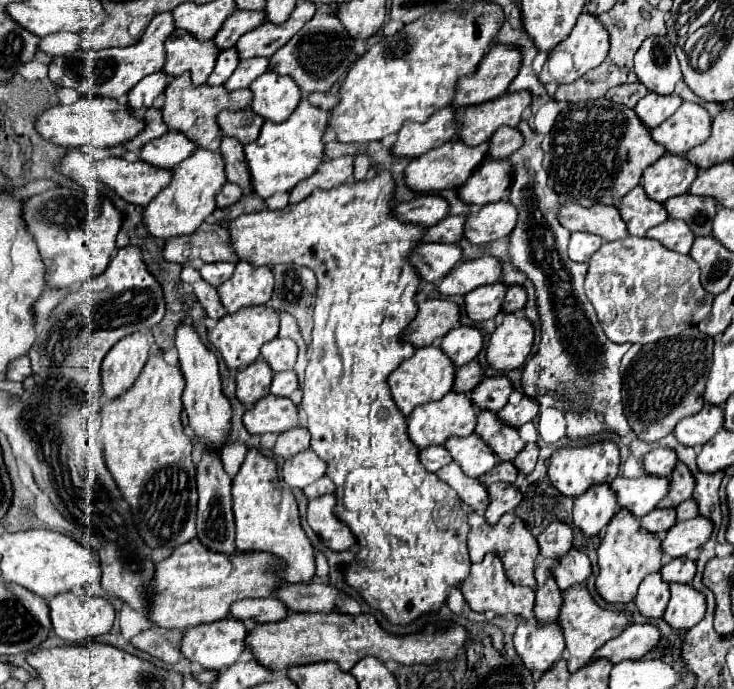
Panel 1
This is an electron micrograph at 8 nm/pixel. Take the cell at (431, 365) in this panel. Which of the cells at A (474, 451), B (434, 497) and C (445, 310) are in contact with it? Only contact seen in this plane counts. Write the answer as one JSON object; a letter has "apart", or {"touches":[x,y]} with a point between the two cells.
{"A":"apart","B":{"touches":[390,388]},"C":{"touches":[427,345]}}

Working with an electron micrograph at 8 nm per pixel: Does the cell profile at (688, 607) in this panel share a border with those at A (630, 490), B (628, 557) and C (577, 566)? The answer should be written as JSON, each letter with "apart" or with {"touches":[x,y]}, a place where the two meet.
{"A":"apart","B":"apart","C":"apart"}

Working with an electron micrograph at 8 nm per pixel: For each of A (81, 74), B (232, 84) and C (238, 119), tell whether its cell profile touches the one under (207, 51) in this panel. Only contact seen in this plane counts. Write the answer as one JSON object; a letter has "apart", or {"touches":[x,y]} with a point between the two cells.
{"A":{"touches":[163,49]},"B":"apart","C":"apart"}

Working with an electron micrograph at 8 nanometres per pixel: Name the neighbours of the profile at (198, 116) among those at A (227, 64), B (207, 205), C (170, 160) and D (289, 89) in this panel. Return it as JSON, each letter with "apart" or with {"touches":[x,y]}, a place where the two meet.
{"A":{"touches":[213,85]},"B":{"touches":[207,150]},"C":{"touches":[184,135]},"D":{"touches":[252,95]}}

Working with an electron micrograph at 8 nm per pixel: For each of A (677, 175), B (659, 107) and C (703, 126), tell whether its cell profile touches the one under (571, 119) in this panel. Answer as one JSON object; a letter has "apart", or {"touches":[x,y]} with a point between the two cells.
{"A":{"touches":[648,166]},"B":{"touches":[641,121]},"C":{"touches":[657,143]}}

